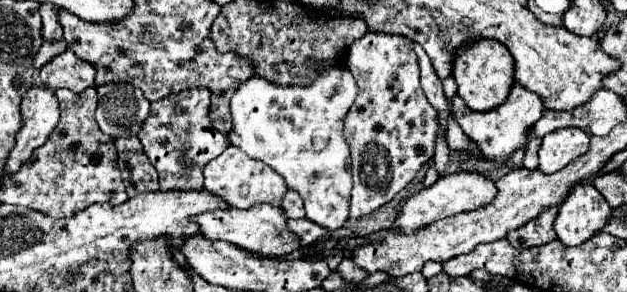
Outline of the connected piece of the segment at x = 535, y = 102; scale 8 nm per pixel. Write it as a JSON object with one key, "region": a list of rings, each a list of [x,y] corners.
{"region":[[[520,84],[512,88],[508,100],[500,108],[490,110],[490,112],[470,112],[470,108],[462,104],[462,98],[458,96],[452,98],[454,120],[464,130],[464,134],[480,148],[482,156],[496,164],[496,168],[506,166],[510,156],[516,150],[526,150],[526,132],[530,132],[530,128],[542,118],[542,112],[544,112],[542,100],[534,92],[528,92],[526,88],[522,88]]]}

